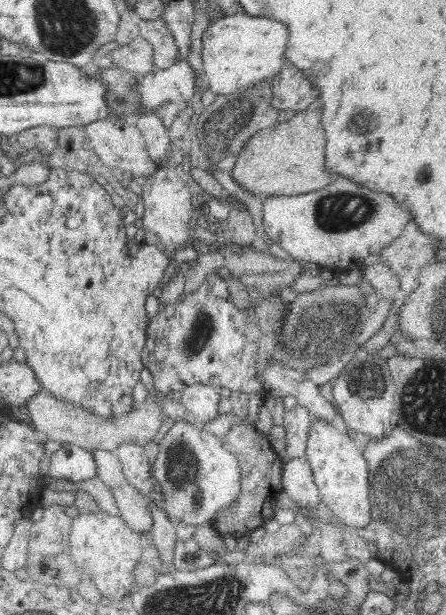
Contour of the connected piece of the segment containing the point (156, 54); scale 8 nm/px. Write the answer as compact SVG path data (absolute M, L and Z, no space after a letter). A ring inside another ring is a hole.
M161 19L138 22L139 34L153 44L153 65L155 68L166 69L179 61L179 49L173 33L169 33L167 23Z

